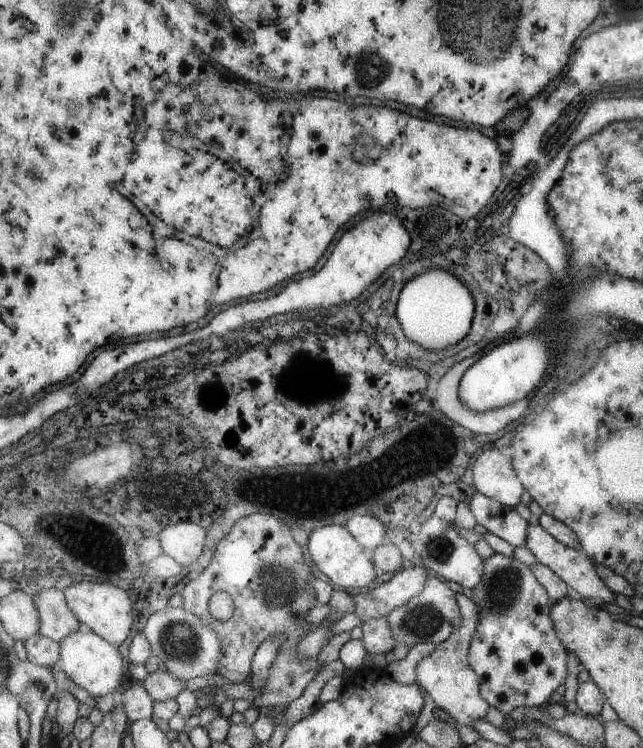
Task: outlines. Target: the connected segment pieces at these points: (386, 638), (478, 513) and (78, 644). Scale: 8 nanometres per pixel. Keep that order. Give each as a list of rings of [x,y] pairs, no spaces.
[[[385,617],[366,620],[362,622],[360,628],[362,632],[361,644],[371,657],[375,654],[385,655],[395,646],[395,638],[387,626]]]
[[[476,492],[469,503],[469,510],[486,532],[499,536],[512,547],[524,546],[528,521],[521,518],[514,507],[508,507]]]
[[[75,630],[59,640],[59,668],[61,672],[74,682],[79,688],[86,690],[91,696],[105,696],[120,687],[123,681],[123,666],[126,663],[122,659],[121,652],[117,651],[115,645],[105,642],[91,630]]]

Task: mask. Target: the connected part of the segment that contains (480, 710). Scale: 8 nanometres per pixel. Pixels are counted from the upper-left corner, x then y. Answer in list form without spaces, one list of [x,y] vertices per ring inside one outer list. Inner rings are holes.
[[[455,592],[455,602],[459,606],[461,626],[451,631],[451,634],[443,642],[435,645],[431,654],[427,654],[417,662],[415,678],[437,707],[445,710],[455,722],[469,727],[475,720],[484,719],[487,708],[489,708],[489,704],[479,694],[479,680],[467,664],[469,641],[475,626],[477,626],[479,612],[477,612],[477,606],[469,600],[469,597],[462,593]]]

